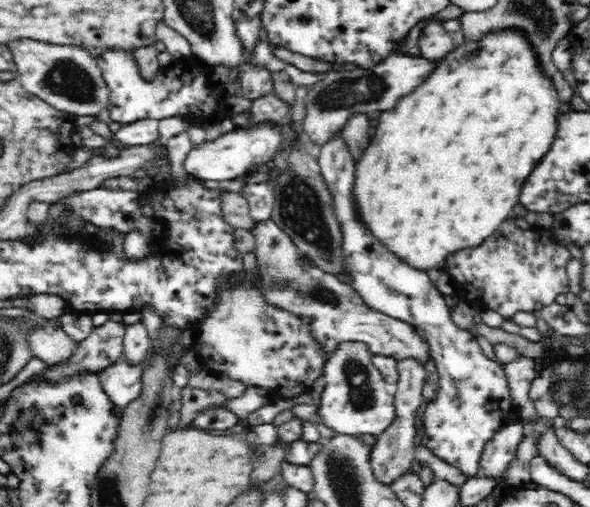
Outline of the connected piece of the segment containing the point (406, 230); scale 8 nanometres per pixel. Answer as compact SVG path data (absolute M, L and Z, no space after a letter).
M500 31L492 33L490 37L484 37L482 43L466 43L466 47L454 49L446 59L440 61L438 69L430 79L418 87L418 91L410 93L406 99L402 99L392 111L382 112L377 117L377 124L374 137L368 142L368 147L363 149L362 159L355 161L356 179L351 189L351 199L354 197L354 211L362 223L370 231L374 239L378 239L395 258L408 263L417 271L439 270L446 264L448 257L460 249L476 247L490 237L500 223L510 215L510 209L518 203L520 185L526 179L526 175L532 171L534 163L548 151L554 135L554 117L558 113L558 99L551 79L542 75L543 71L536 65L536 56L531 45L520 32Z

